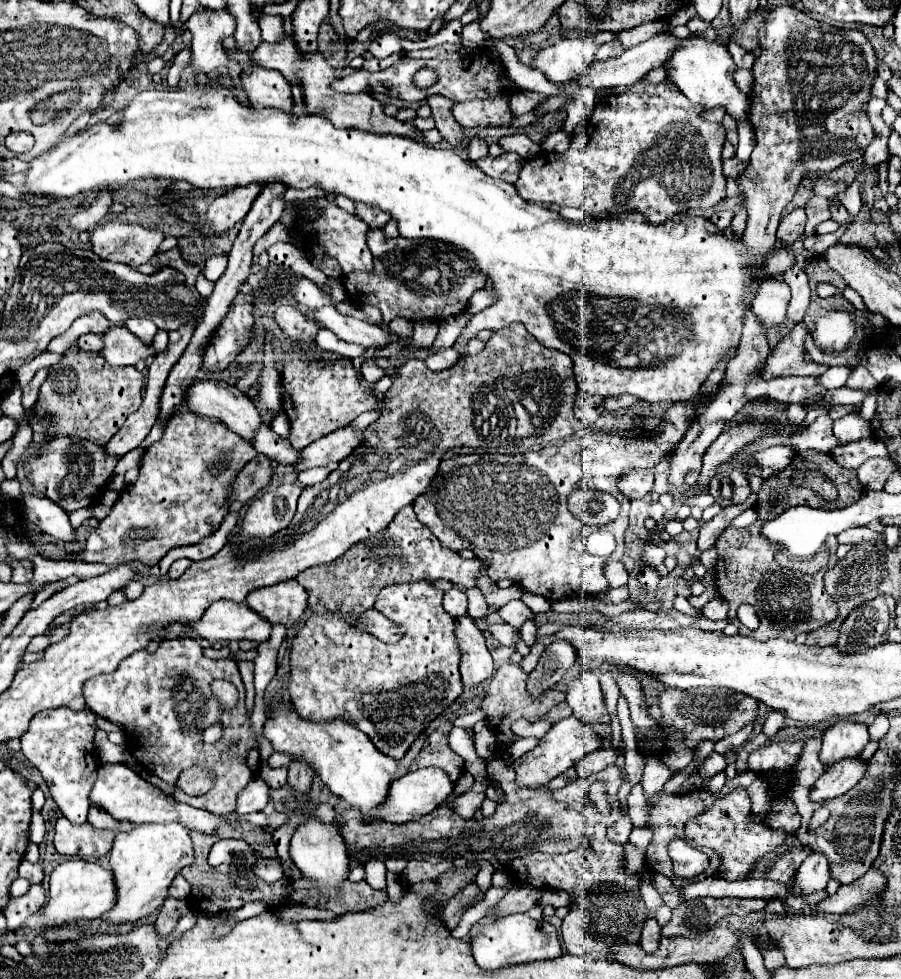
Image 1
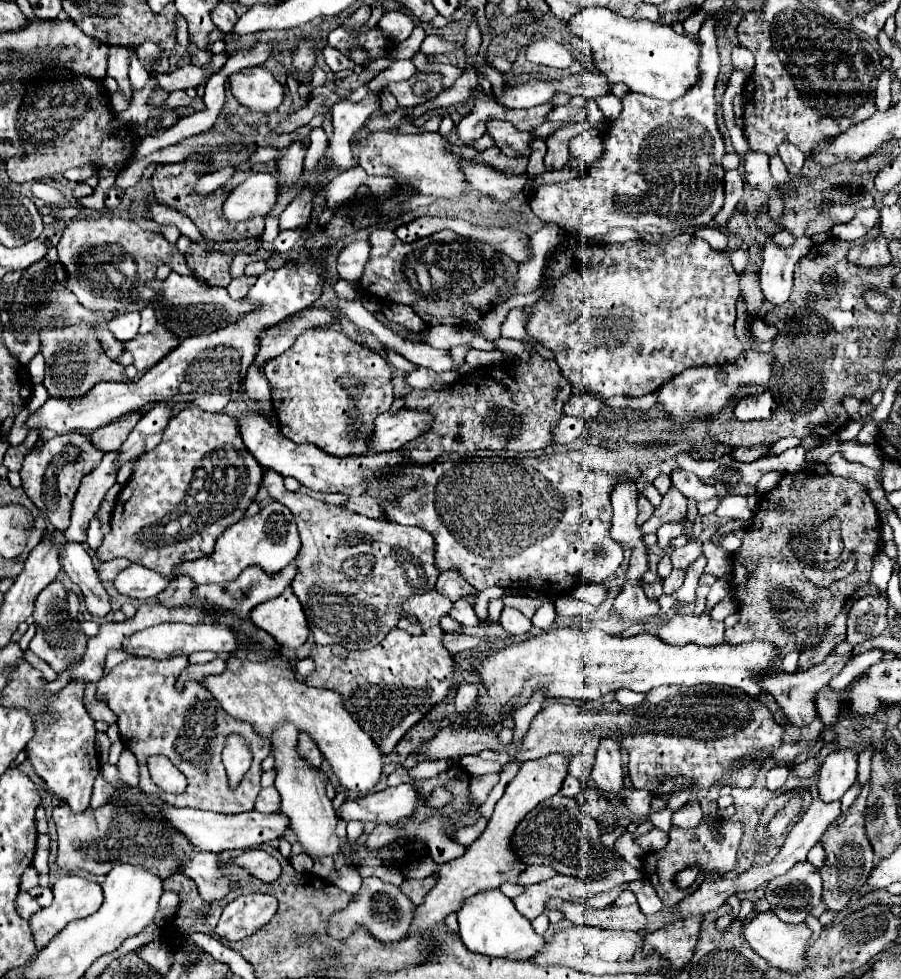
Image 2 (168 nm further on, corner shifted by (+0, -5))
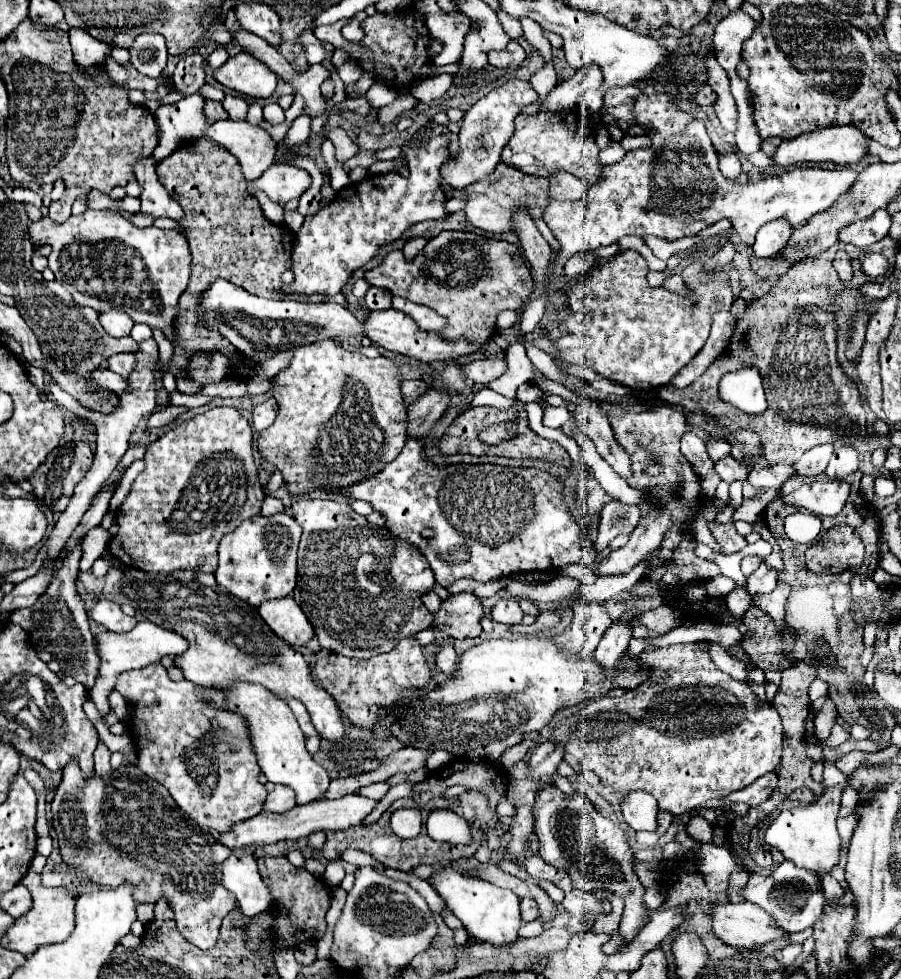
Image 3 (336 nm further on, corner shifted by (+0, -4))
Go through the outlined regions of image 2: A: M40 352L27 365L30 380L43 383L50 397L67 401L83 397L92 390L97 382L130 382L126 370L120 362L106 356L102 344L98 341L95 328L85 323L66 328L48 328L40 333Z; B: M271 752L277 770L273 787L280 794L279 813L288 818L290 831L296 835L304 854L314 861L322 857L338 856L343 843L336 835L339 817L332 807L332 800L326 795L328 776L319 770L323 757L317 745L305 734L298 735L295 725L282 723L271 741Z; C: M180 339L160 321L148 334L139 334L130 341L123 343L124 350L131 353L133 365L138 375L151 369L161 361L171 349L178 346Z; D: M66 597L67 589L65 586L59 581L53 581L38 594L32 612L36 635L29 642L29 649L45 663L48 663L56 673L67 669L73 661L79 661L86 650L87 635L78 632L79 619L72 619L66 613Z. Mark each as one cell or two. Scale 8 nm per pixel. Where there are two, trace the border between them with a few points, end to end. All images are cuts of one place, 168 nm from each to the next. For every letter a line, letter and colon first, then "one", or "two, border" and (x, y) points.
A: two, border (38, 352), (43, 356), (44, 360), (43, 382)
B: two, border (299, 735), (296, 744), (297, 754), (310, 766), (318, 769)
C: one
D: one

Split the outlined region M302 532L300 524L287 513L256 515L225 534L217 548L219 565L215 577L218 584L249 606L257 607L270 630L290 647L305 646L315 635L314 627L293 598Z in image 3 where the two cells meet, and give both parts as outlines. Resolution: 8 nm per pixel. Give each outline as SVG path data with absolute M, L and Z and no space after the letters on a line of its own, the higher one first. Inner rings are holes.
M287 513L256 515L244 520L236 530L225 534L220 540L216 581L228 592L254 607L265 600L293 595L298 577L297 551L302 532L300 524Z
M293 595L265 600L257 609L270 630L290 647L305 646L315 635L314 627L294 601Z

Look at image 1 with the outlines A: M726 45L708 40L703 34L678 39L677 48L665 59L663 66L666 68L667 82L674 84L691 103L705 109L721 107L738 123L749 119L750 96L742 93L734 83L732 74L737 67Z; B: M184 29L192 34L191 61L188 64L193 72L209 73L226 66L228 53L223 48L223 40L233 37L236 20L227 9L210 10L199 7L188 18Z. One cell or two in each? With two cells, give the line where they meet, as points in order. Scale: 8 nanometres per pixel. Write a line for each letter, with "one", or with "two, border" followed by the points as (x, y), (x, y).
A: one
B: one

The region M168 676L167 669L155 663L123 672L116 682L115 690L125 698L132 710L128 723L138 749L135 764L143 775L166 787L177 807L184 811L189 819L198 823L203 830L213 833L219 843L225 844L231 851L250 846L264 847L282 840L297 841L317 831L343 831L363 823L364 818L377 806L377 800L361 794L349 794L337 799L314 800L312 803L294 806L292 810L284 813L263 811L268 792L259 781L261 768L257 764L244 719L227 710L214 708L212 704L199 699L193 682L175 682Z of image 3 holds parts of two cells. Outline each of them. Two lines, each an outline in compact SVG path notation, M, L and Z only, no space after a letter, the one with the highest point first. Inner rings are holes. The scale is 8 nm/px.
M155 663L123 672L116 682L115 690L125 698L132 710L128 723L138 749L135 764L143 775L166 787L177 807L200 828L211 833L227 832L235 824L260 814L268 795L266 787L259 781L261 768L256 761L247 724L241 716L214 708L212 704L199 699L193 682L175 682L168 676L167 669Z
M349 794L337 799L320 799L312 803L297 805L284 813L262 811L244 822L235 824L227 832L213 833L219 843L225 844L231 851L237 851L242 847L264 847L278 841L297 841L302 837L308 837L313 832L343 831L351 826L363 823L372 809L377 806L377 800L372 800L361 794Z

